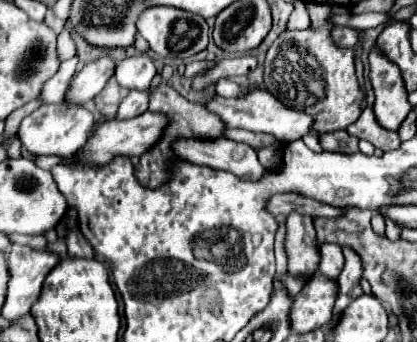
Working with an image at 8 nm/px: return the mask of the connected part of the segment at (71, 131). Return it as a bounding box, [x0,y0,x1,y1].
[19,102,95,156]

